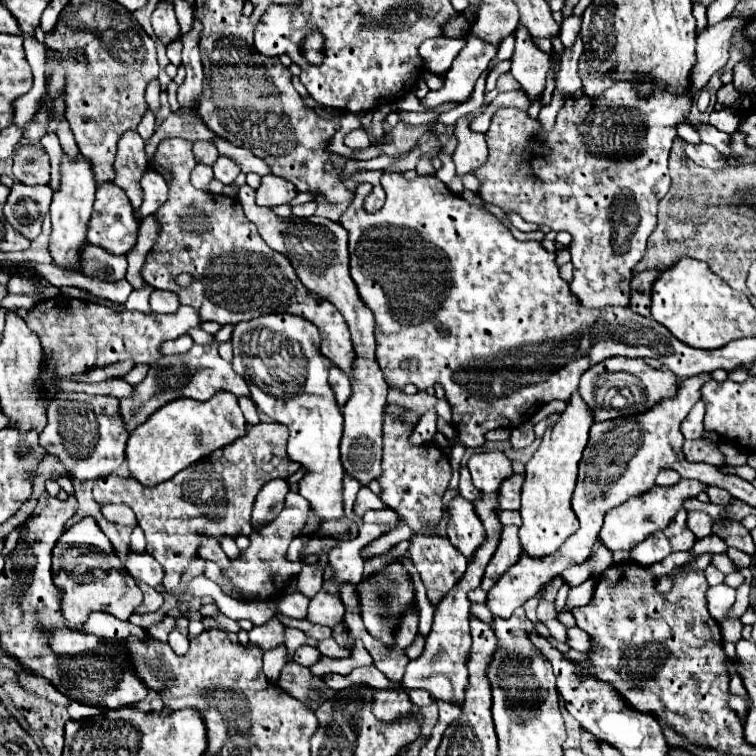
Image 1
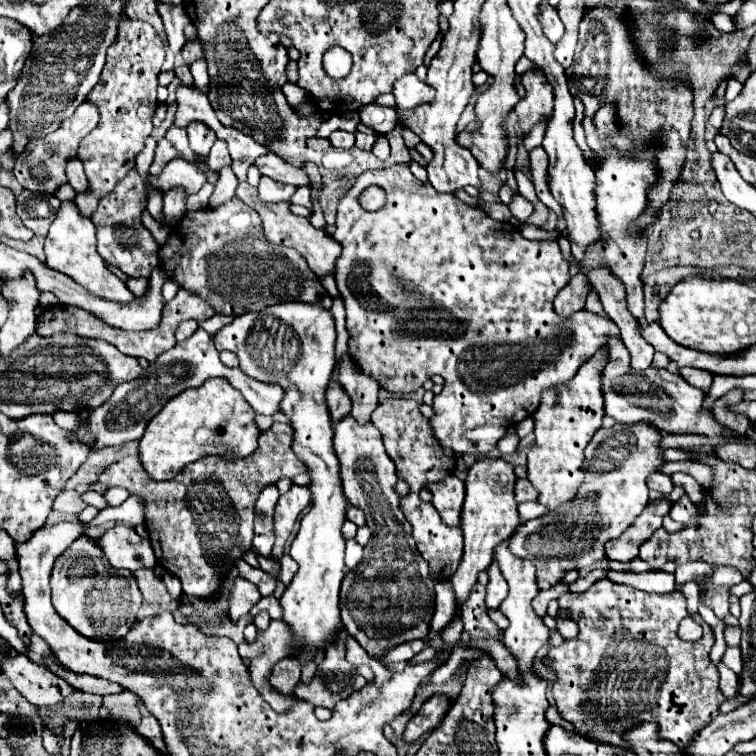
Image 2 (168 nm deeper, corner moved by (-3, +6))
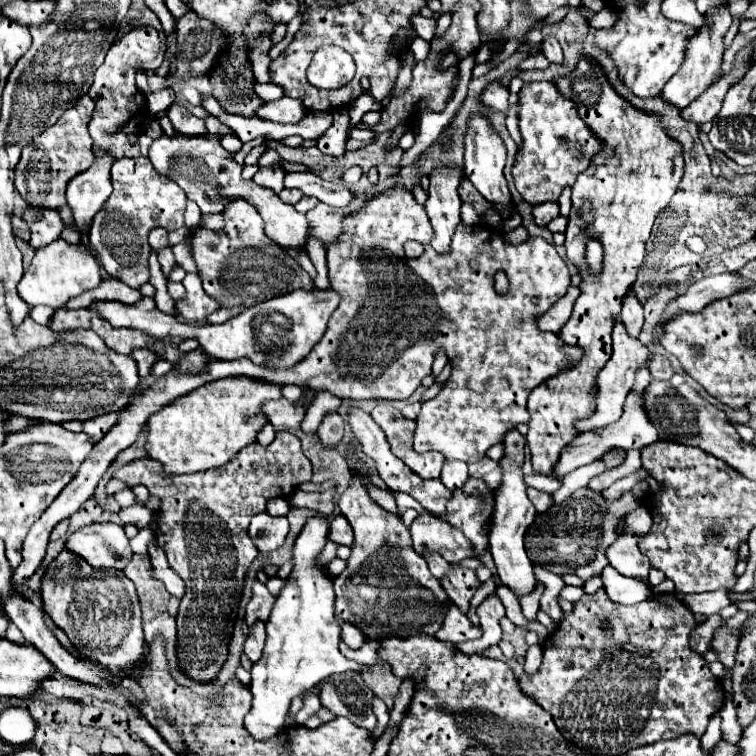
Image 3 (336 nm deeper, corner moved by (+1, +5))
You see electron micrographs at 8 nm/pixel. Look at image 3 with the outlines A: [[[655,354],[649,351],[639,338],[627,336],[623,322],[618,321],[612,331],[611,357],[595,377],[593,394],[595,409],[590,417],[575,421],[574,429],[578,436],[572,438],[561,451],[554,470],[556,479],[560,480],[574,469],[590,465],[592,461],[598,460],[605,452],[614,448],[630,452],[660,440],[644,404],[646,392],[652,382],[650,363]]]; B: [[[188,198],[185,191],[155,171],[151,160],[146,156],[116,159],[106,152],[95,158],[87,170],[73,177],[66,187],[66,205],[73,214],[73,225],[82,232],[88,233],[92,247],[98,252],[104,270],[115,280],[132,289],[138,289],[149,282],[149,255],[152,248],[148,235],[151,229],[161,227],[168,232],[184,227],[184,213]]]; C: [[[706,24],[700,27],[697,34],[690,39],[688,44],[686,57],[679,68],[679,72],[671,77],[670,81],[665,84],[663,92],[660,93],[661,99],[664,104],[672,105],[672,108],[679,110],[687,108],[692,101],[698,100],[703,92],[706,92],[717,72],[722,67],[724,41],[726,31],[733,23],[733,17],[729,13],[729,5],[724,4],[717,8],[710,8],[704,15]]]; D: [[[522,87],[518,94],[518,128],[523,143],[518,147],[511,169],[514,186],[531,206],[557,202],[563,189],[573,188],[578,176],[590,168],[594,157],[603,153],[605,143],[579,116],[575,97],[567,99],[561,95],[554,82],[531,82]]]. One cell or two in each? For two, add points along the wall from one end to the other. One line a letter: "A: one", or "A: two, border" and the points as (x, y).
A: two, border (649, 351), (635, 372), (620, 417), (601, 428), (578, 434)
B: two, border (114, 160), (109, 172), (111, 181), (110, 195), (94, 215), (88, 232)
C: one
D: one

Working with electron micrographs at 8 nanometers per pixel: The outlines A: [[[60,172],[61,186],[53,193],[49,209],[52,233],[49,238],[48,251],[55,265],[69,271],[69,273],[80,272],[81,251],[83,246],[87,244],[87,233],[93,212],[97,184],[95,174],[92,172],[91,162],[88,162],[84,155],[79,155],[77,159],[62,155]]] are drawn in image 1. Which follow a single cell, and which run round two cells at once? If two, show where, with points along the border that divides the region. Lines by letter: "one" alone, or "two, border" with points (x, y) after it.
A: one

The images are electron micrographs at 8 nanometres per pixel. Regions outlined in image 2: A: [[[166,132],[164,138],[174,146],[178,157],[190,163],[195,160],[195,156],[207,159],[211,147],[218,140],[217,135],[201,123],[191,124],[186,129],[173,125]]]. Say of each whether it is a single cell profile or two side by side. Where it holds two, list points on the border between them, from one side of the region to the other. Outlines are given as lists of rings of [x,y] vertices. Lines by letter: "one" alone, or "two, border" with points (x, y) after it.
A: two, border (186, 129), (189, 147), (196, 155)

